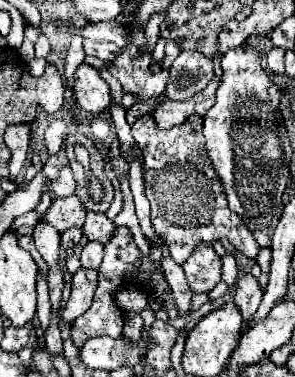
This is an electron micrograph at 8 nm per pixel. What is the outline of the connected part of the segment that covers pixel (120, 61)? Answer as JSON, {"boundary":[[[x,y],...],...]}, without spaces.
{"boundary":[[[129,45],[125,51],[121,51],[121,55],[117,55],[113,65],[104,61],[92,60],[91,56],[86,56],[84,62],[97,69],[105,67],[113,77],[117,77],[117,81],[123,87],[123,93],[135,95],[137,103],[159,99],[165,91],[167,71],[165,73],[151,73],[149,70],[151,55],[144,56],[143,63],[143,59],[136,57],[138,49],[133,47],[133,45]]]}

